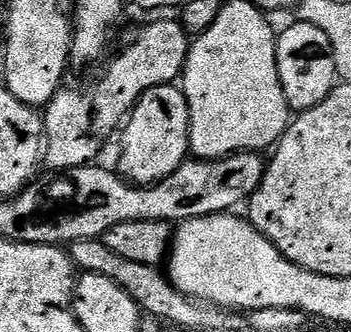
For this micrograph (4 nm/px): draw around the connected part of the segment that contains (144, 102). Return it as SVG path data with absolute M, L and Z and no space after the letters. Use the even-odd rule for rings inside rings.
M172 83L146 89L122 126L122 137L123 154L117 169L126 180L133 185L156 185L169 179L188 160L191 148L189 103L182 88Z

